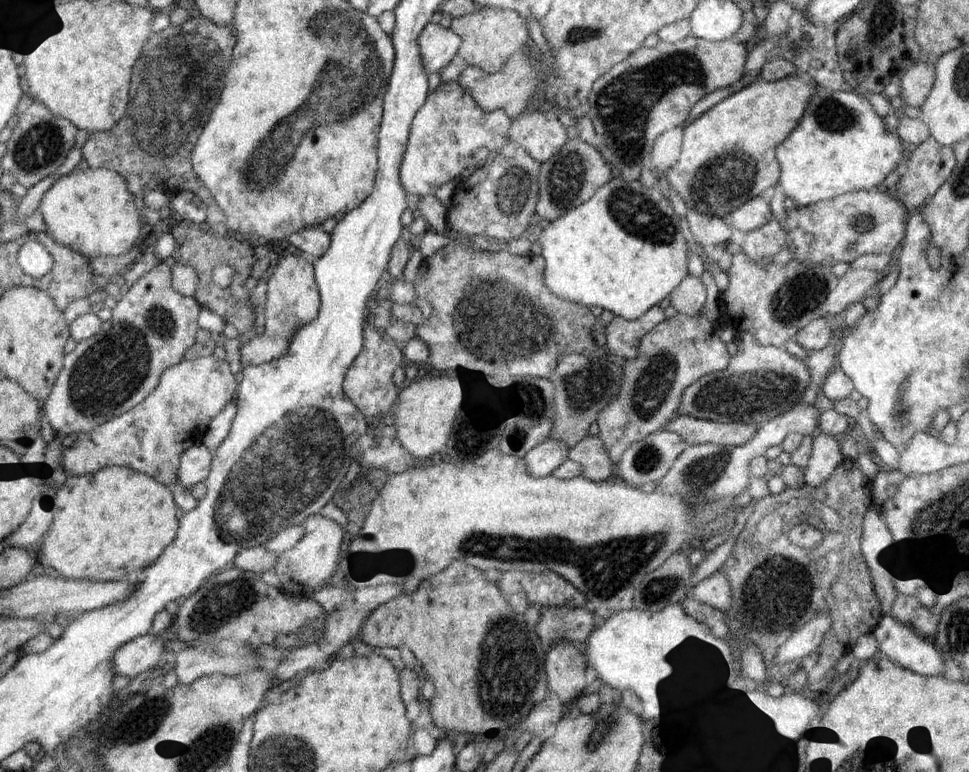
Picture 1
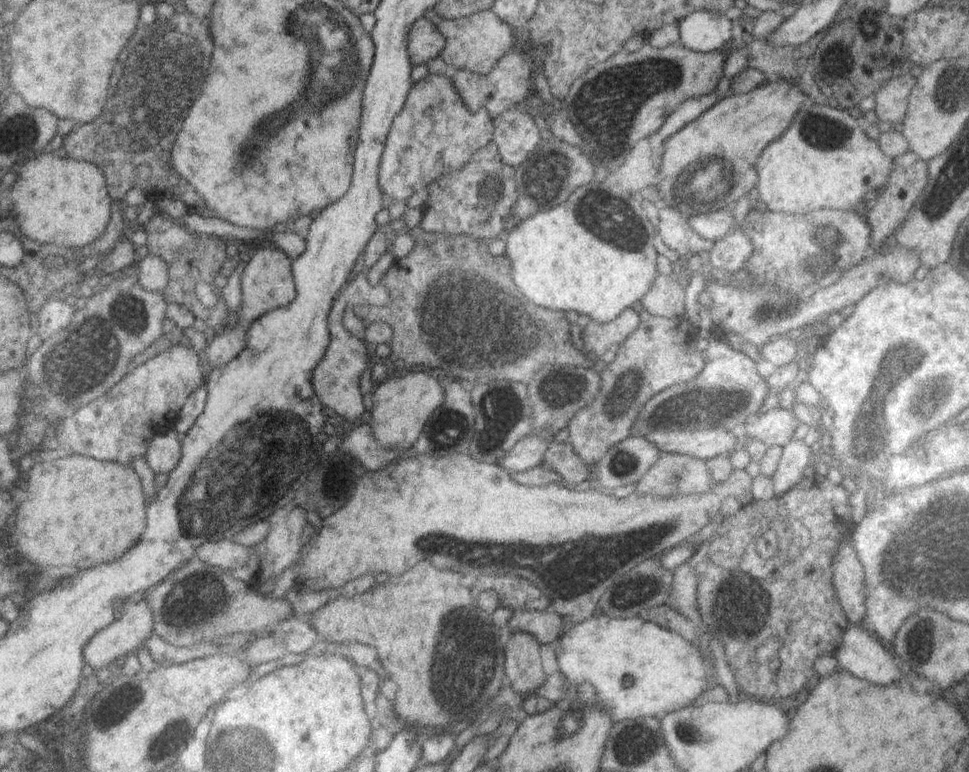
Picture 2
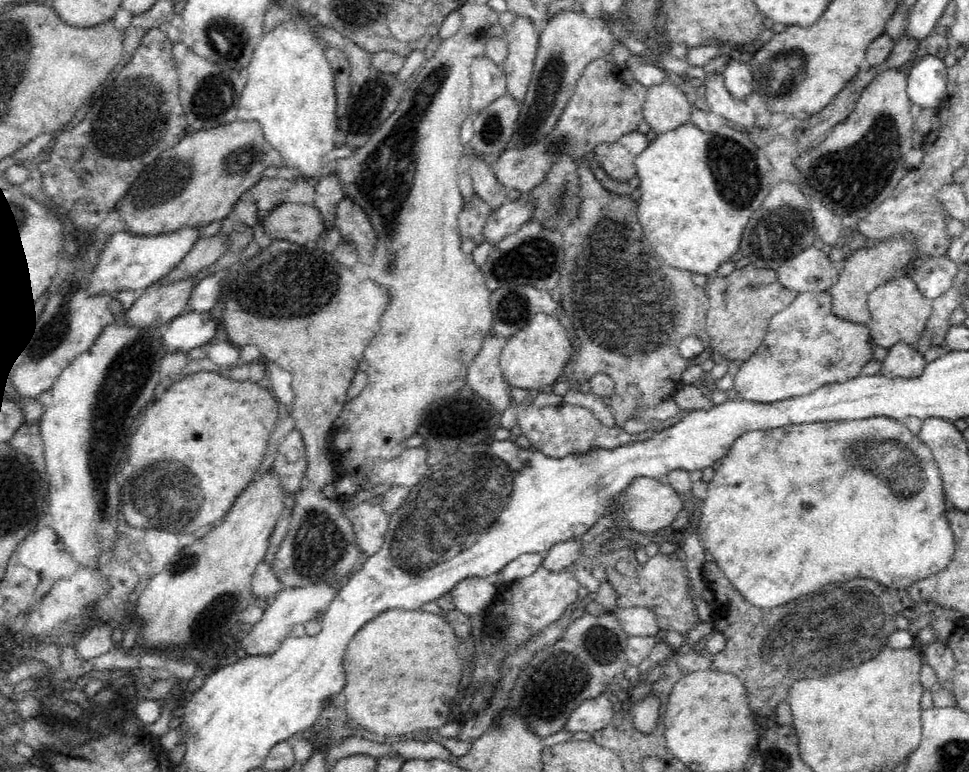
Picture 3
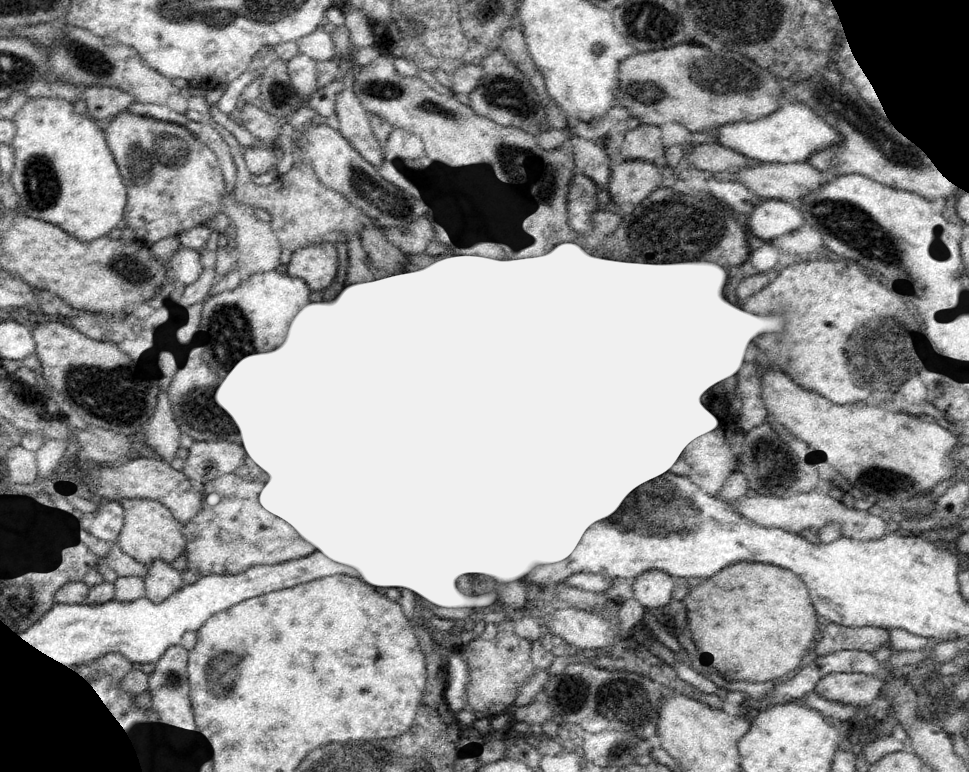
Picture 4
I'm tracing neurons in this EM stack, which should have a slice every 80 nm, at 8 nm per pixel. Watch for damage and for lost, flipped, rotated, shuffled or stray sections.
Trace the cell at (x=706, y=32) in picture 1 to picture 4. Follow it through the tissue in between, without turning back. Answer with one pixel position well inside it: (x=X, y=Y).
(x=13, y=340)

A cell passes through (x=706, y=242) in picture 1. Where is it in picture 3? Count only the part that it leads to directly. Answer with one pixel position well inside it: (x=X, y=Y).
(x=720, y=100)

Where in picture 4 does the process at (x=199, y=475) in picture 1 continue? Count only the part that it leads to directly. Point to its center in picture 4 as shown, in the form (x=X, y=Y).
(x=651, y=587)

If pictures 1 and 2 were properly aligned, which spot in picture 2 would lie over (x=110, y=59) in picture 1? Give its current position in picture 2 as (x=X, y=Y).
(x=89, y=49)

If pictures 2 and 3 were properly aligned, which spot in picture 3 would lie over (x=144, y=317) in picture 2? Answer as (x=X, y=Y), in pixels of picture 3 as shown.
(x=600, y=628)

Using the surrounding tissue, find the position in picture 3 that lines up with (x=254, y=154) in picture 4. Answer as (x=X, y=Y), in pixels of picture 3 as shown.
(x=625, y=22)

